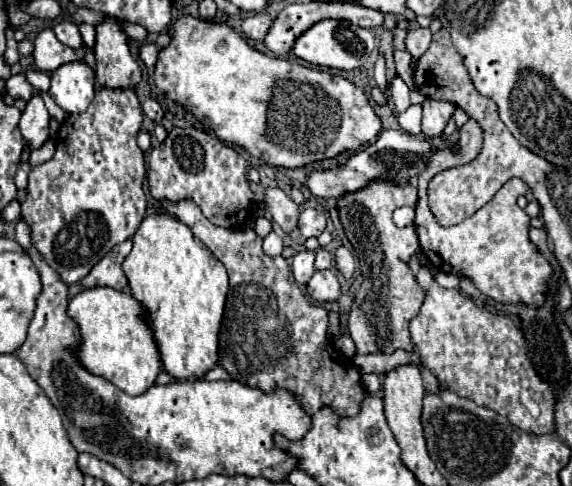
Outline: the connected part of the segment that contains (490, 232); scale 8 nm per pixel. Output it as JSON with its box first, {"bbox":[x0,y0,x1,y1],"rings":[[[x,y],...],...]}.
{"bbox":[414,119,552,307],"rings":[[[468,119],[460,127],[460,151],[450,153],[450,151],[438,151],[430,157],[428,169],[420,173],[418,177],[418,203],[416,203],[416,219],[414,227],[420,239],[420,247],[424,255],[430,259],[430,263],[438,271],[446,273],[456,273],[460,277],[470,277],[476,287],[500,301],[500,303],[526,303],[532,307],[540,307],[546,299],[546,283],[552,277],[552,267],[550,263],[538,253],[538,249],[530,243],[528,239],[528,229],[530,229],[530,217],[526,215],[524,209],[516,205],[516,199],[520,195],[528,193],[528,185],[522,179],[510,179],[504,183],[504,187],[488,201],[488,205],[480,207],[474,215],[470,215],[466,221],[458,223],[456,227],[442,227],[438,225],[436,217],[432,215],[428,207],[428,197],[426,189],[428,183],[432,181],[434,175],[466,165],[474,161],[482,149],[482,129],[478,121]]]}

